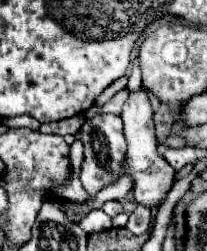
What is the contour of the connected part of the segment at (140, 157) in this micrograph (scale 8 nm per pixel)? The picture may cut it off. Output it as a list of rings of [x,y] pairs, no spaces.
[[[140,89],[136,93],[130,93],[128,101],[124,103],[122,113],[124,113],[124,137],[126,137],[126,143],[128,143],[128,151],[126,151],[126,157],[124,157],[124,165],[120,167],[120,175],[128,175],[132,179],[132,191],[134,191],[138,205],[146,205],[150,209],[156,209],[158,203],[166,197],[166,193],[172,187],[174,169],[156,151],[158,139],[156,139],[156,133],[154,133],[152,109],[150,109],[150,101],[146,97],[146,91]]]

